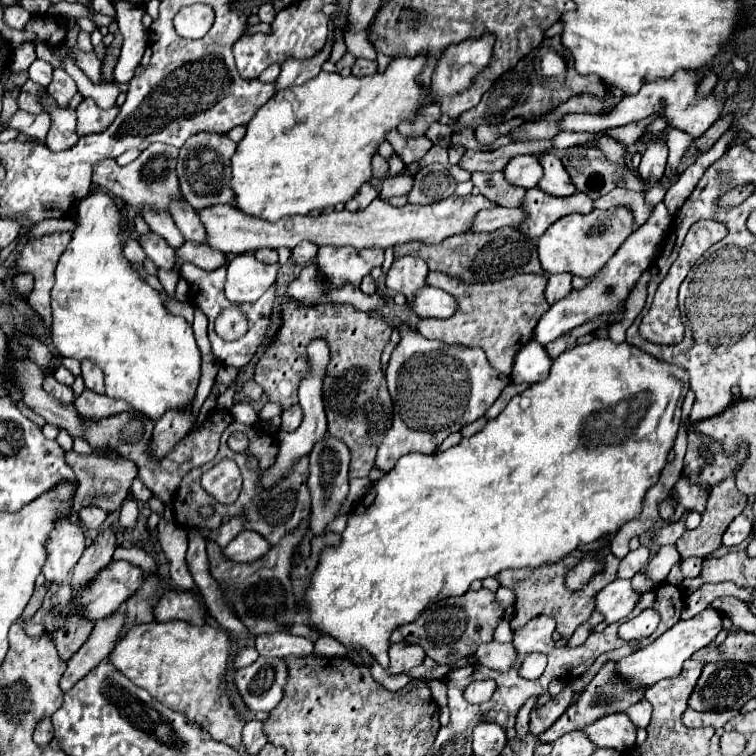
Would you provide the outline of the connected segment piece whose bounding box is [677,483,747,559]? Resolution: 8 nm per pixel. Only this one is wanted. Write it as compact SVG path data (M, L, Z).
M721 483L711 491L707 507L701 515L701 525L693 531L685 531L677 541L679 553L687 557L709 557L721 547L721 537L729 523L743 513L747 497L737 491L735 483Z

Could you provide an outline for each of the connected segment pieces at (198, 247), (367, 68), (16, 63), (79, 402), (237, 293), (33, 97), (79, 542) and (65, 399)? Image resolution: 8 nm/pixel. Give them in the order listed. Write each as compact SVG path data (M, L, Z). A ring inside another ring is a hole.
M187 241L183 243L183 247L177 251L177 263L181 265L183 261L195 263L197 267L201 267L203 271L215 271L219 267L225 267L227 263L227 255L223 251L211 249L205 243L193 243Z
M357 59L353 65L353 75L355 77L367 77L367 75L375 75L377 73L377 63L375 61L365 61L365 59Z
M21 43L21 45L15 49L13 63L11 63L11 71L13 71L13 73L25 71L25 69L29 69L29 65L31 65L35 59L37 59L37 55L35 55L35 45L33 45L33 43Z
M85 389L83 395L75 399L75 407L77 407L79 415L85 419L103 419L103 417L109 417L109 415L115 415L121 411L129 411L127 403L115 401L105 395L97 395L89 389Z
M239 255L227 265L225 295L233 303L255 303L275 281L280 263L265 265L253 255Z
M31 79L19 89L19 97L17 97L17 105L19 109L27 111L27 113L41 113L43 109L39 109L39 97L41 93L45 93L45 87L33 83Z
M57 517L55 531L49 533L49 539L45 543L47 549L47 561L43 565L43 575L47 581L57 581L59 591L57 599L59 603L67 603L71 599L71 585L63 585L69 571L79 561L79 555L85 549L85 535L81 527L71 523L71 517Z
M51 373L51 375L45 375L43 389L47 389L47 391L49 391L55 399L59 399L61 403L71 403L71 401L75 399L73 389L71 389L71 387L67 387L67 385L63 385L63 383L59 383L59 381L55 379L55 375L53 375L53 373Z

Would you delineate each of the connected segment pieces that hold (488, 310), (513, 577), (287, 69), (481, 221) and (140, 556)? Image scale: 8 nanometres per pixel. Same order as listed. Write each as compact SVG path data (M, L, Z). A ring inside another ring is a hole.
M429 273L427 285L451 293L457 299L457 311L449 319L421 319L417 331L427 339L481 347L487 353L489 363L503 375L511 373L515 355L533 339L539 317L549 309L549 303L545 301L545 275L513 275L493 283L465 283L443 273Z
M603 549L599 551L597 555L603 559L605 563L605 571L595 575L591 579L591 583L587 583L581 591L577 593L569 593L567 587L565 587L565 575L567 571L579 561L583 559L585 555L591 555L593 551L571 551L569 555L565 555L561 561L557 563L551 563L551 565L541 565L541 567L535 567L535 569L507 569L507 571L501 571L497 575L499 583L503 587L509 587L515 591L517 595L517 601L515 601L515 619L511 621L511 627L521 627L525 625L529 619L533 619L535 615L549 615L557 621L557 631L563 635L563 639L569 639L575 629L585 623L591 613L595 611L595 595L611 581L615 581L615 573L617 573L617 567L619 567L619 559L609 551L609 549Z
M335 37L331 41L327 41L325 47L315 57L285 59L285 63L281 67L281 75L275 81L277 89L285 89L285 87L291 87L291 85L303 85L305 81L309 81L313 77L313 69L321 69L321 65L329 59L333 45L335 45Z
M491 207L491 209L483 209L483 211L479 211L479 215L475 215L469 231L491 233L501 227L513 227L521 221L523 221L523 209L519 209L519 207L515 207L515 209Z
M117 547L113 559L125 559L125 561L141 567L145 573L157 573L157 561L149 553L139 549L139 547L131 547L131 549Z

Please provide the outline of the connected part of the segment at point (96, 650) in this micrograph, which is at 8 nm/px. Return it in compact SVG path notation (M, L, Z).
M117 611L115 615L95 623L93 633L87 639L87 643L79 649L79 653L75 653L67 661L67 671L63 673L63 677L59 681L59 687L61 687L63 693L67 693L93 667L97 667L103 659L107 659L107 655L113 651L115 641L117 641L117 637L121 633L123 619L125 619L125 613Z

